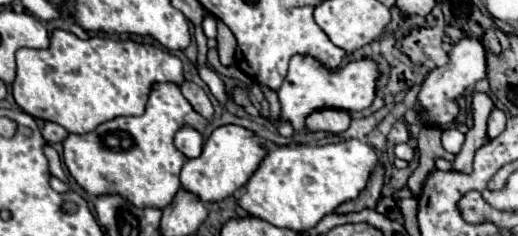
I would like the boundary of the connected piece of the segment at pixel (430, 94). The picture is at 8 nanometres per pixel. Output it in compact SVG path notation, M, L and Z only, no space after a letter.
M462 38L456 42L450 50L450 62L442 68L434 68L426 82L422 84L422 90L418 94L420 104L420 118L428 120L430 124L450 124L454 122L458 114L458 104L454 102L468 86L474 86L478 80L486 78L486 50L484 44L478 38Z

